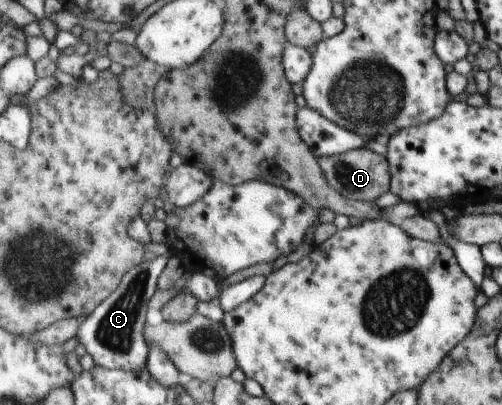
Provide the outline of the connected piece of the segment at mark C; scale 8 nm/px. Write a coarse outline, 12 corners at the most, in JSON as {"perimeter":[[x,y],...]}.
{"perimeter":[[171,256],[126,272],[81,322],[97,365],[147,369],[149,300]]}

